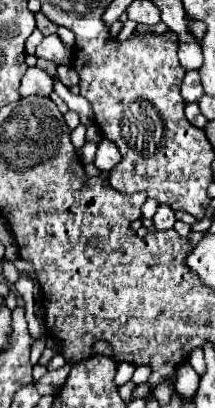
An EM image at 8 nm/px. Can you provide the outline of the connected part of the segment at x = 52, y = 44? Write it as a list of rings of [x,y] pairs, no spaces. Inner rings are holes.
[[[57,35],[45,37],[37,45],[35,55],[43,57],[43,59],[49,59],[49,61],[55,61],[57,65],[69,65],[71,63],[71,51],[61,43],[61,39]]]

